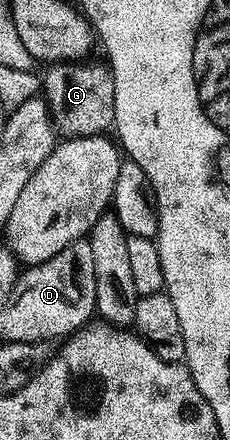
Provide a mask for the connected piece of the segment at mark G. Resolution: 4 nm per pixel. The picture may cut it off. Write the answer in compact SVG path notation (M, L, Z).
M61 61L51 64L42 75L42 93L47 99L52 120L64 137L105 134L115 124L114 77L107 62Z

